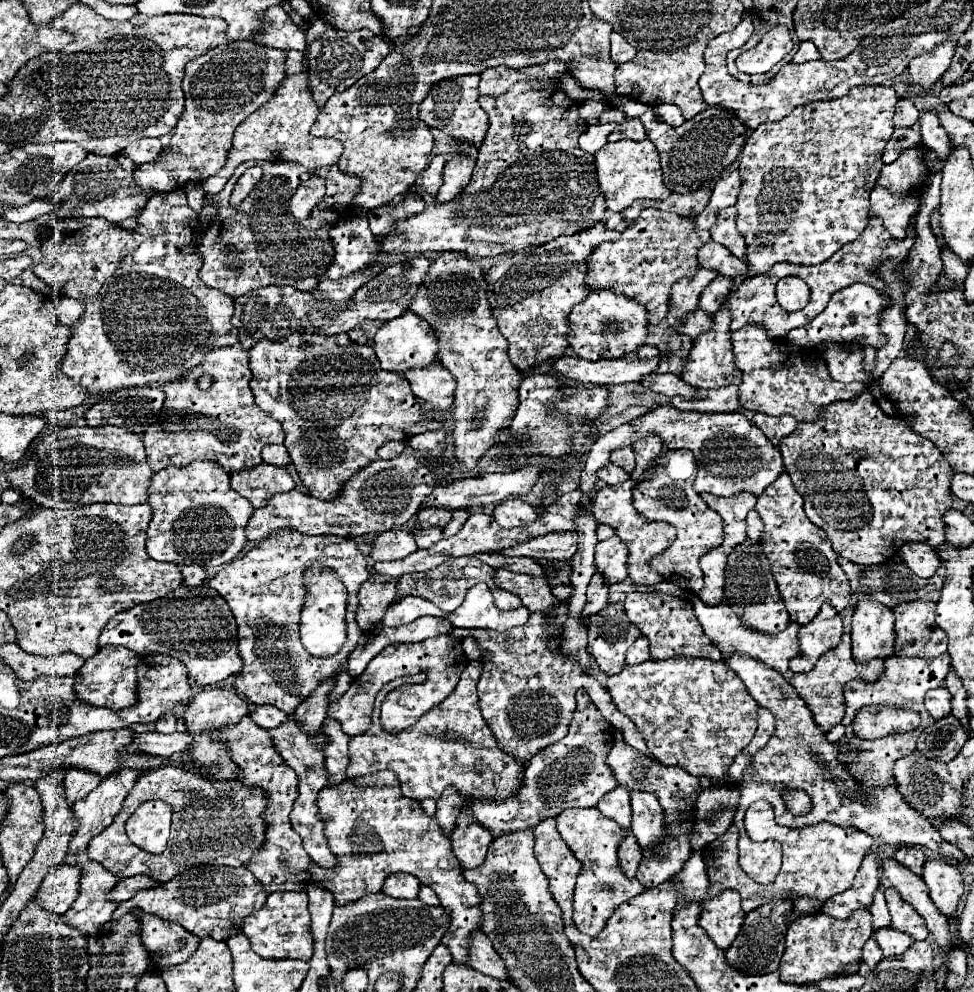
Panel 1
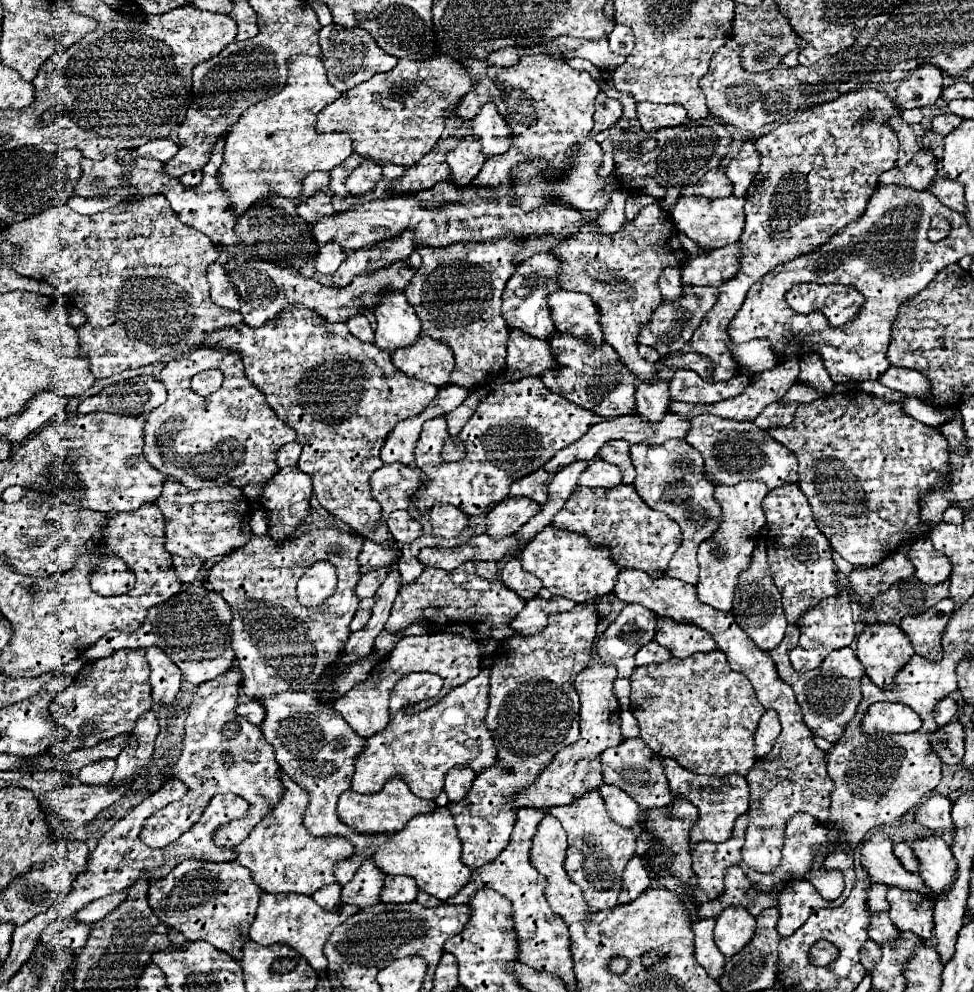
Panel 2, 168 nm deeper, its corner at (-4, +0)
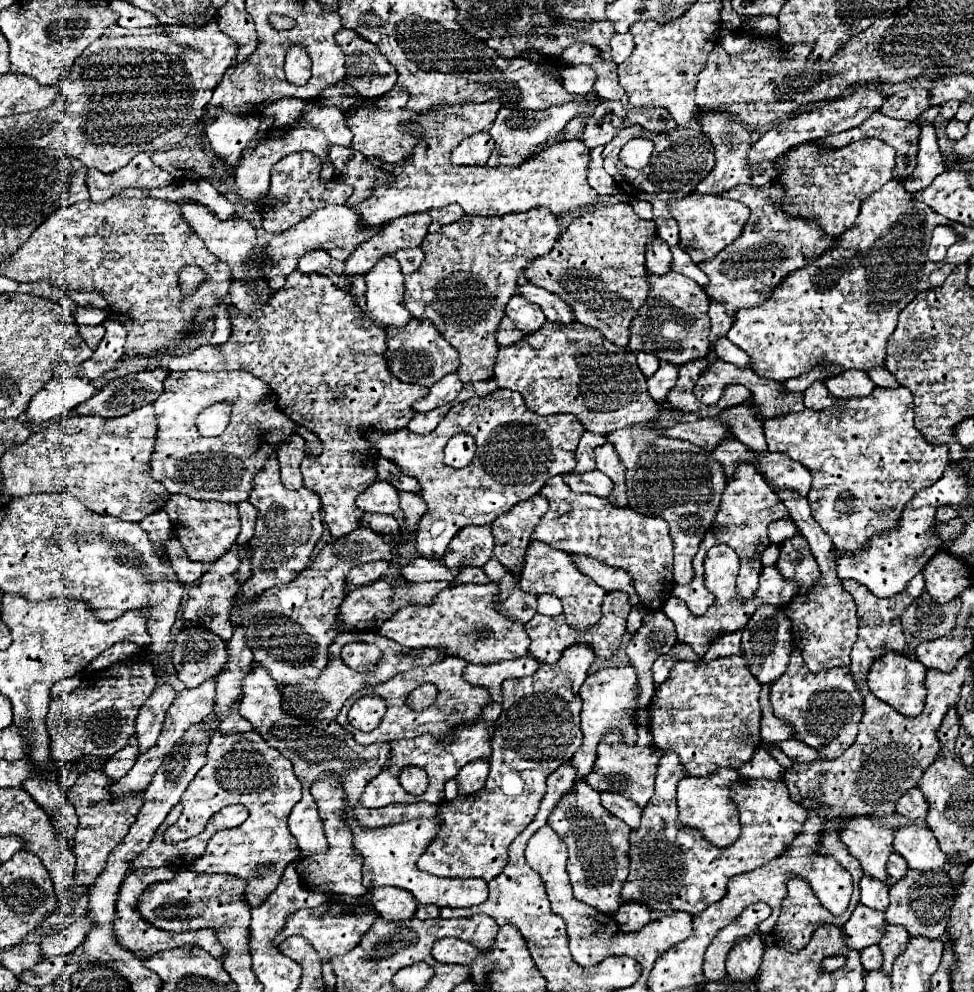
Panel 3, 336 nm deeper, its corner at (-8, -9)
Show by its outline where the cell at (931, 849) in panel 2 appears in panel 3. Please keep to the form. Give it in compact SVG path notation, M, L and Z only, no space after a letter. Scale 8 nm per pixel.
M915 822L895 830L893 848L913 870L943 870L947 862L933 832Z

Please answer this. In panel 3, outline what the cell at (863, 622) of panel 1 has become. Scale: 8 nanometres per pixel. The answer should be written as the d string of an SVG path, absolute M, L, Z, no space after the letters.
M885 654L881 660L875 660L871 666L867 686L869 690L883 702L887 702L891 708L895 708L903 716L919 716L925 706L925 674L927 668L923 668L921 662L909 658L909 656L899 656L899 654Z

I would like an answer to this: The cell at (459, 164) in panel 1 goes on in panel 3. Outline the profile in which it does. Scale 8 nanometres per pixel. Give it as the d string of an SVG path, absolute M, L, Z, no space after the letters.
M475 132L463 142L459 142L459 148L455 148L451 154L451 160L463 166L485 166L487 158L491 156L491 150L493 150L491 134Z

